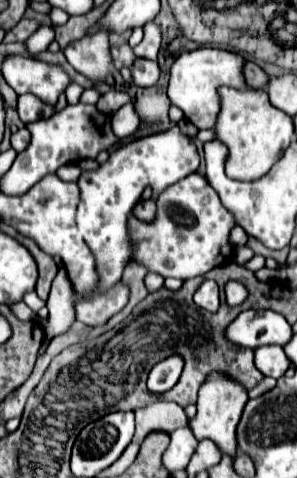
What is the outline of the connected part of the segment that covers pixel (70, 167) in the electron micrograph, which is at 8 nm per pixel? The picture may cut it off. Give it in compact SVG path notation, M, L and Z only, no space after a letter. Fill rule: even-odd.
M76 163L66 164L65 166L61 166L59 170L57 170L56 174L60 179L66 182L77 182L79 176L81 175L81 169L77 166Z

